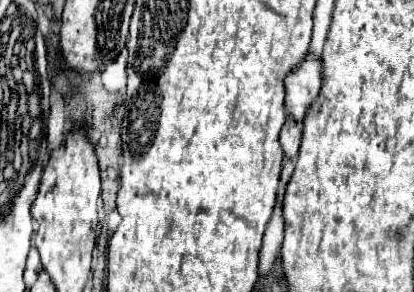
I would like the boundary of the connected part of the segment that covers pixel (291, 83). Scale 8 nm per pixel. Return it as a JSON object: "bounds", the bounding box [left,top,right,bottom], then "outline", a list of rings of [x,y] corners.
{"bounds":[285,52,323,122],"outline":[[[307,52],[305,60],[285,76],[285,108],[289,114],[293,114],[293,118],[297,118],[297,122],[303,122],[305,110],[319,94],[323,82],[321,72],[321,60],[313,52]]]}

